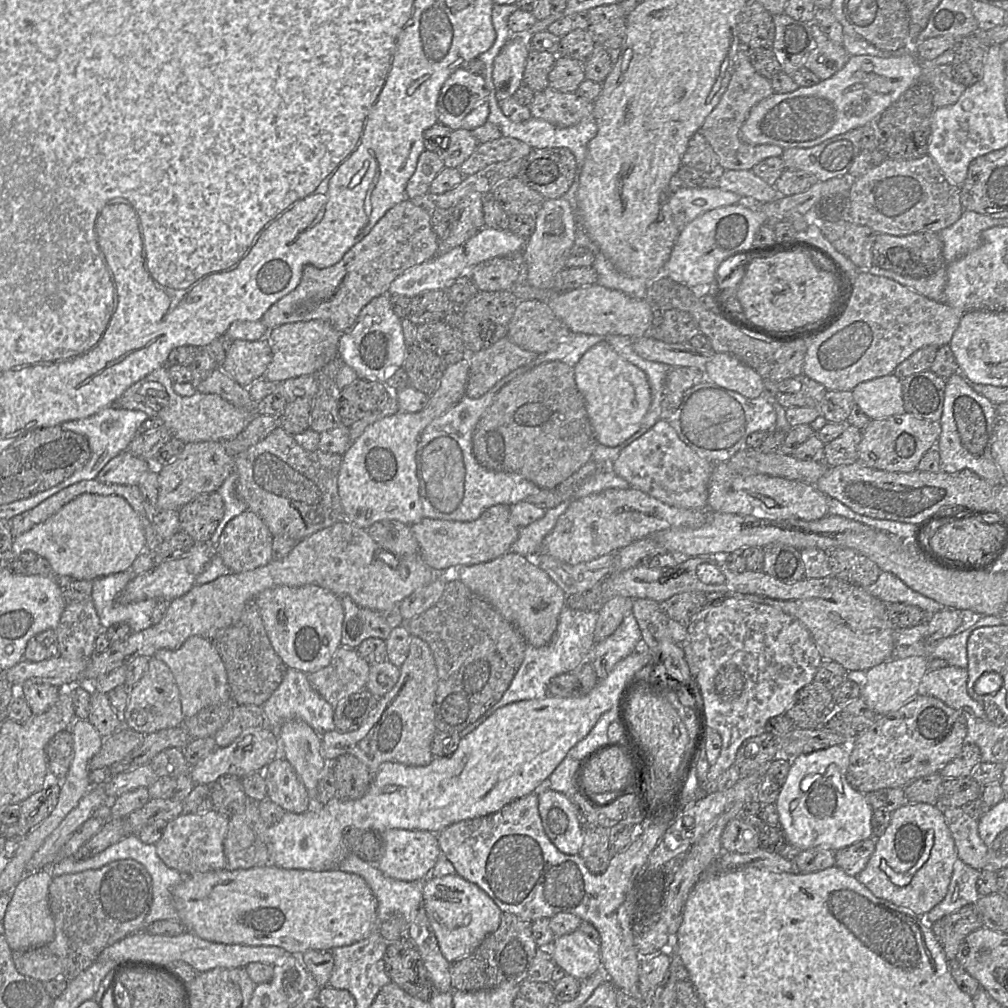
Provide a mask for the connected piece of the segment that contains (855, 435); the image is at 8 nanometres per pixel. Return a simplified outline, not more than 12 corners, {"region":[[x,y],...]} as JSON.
{"region":[[846,424],[825,444],[829,467],[858,461],[862,430]]}

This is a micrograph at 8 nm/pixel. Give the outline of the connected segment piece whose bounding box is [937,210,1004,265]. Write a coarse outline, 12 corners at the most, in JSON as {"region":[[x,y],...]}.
{"region":[[964,210],[937,232],[946,265],[976,250],[1004,219]]}

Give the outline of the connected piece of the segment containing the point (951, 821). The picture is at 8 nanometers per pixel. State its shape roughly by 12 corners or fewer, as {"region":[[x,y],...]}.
{"region":[[943,808],[958,859],[986,868],[978,821],[962,808]]}

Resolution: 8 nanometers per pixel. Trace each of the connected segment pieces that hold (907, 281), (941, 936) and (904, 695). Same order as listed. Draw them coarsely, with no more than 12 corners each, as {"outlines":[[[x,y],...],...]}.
{"outlines":[[[874,265],[866,272],[889,278],[922,296],[943,302],[946,267],[920,279]],[[968,904],[931,925],[948,960],[983,922]],[[891,658],[866,671],[860,697],[887,715],[918,695],[929,659]]]}

